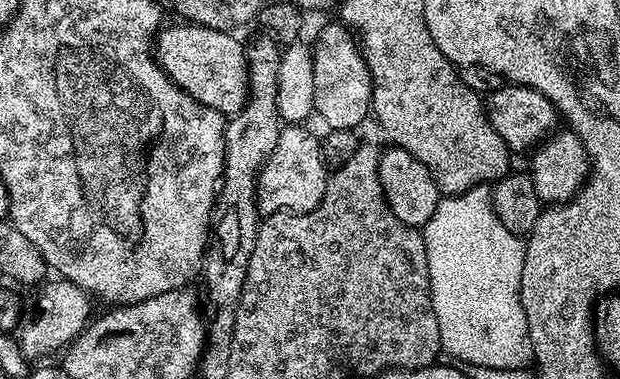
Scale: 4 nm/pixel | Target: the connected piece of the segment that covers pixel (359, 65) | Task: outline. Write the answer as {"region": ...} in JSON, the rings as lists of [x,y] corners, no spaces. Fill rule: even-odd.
{"region":[[[339,21],[328,23],[320,31],[316,43],[311,44],[314,57],[314,101],[316,102],[315,114],[325,123],[325,128],[334,130],[350,130],[359,128],[359,123],[364,118],[369,118],[372,110],[372,78],[364,55],[360,51],[357,36]]]}

